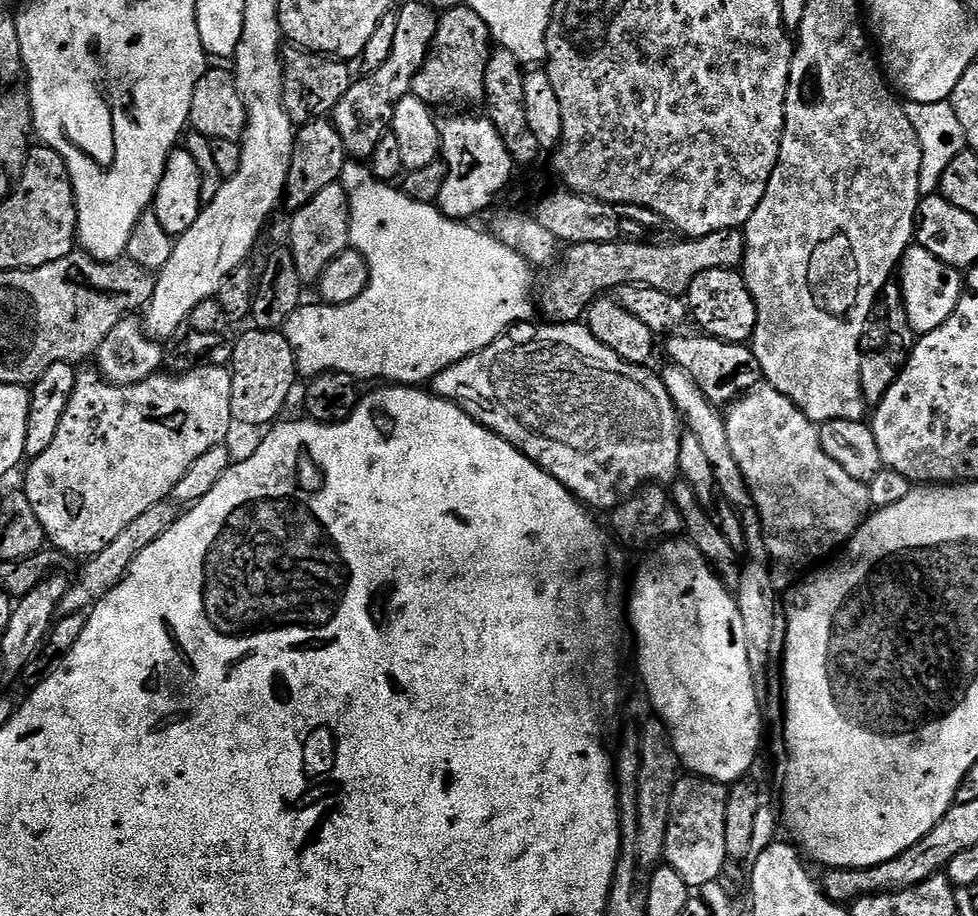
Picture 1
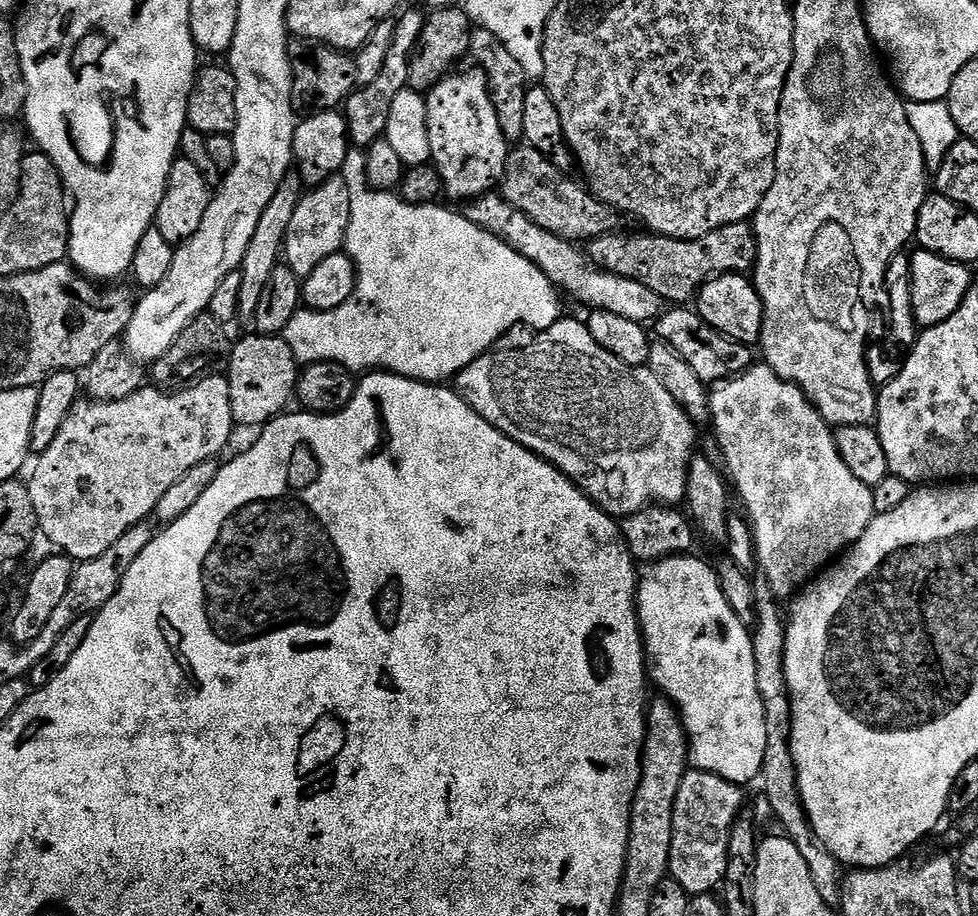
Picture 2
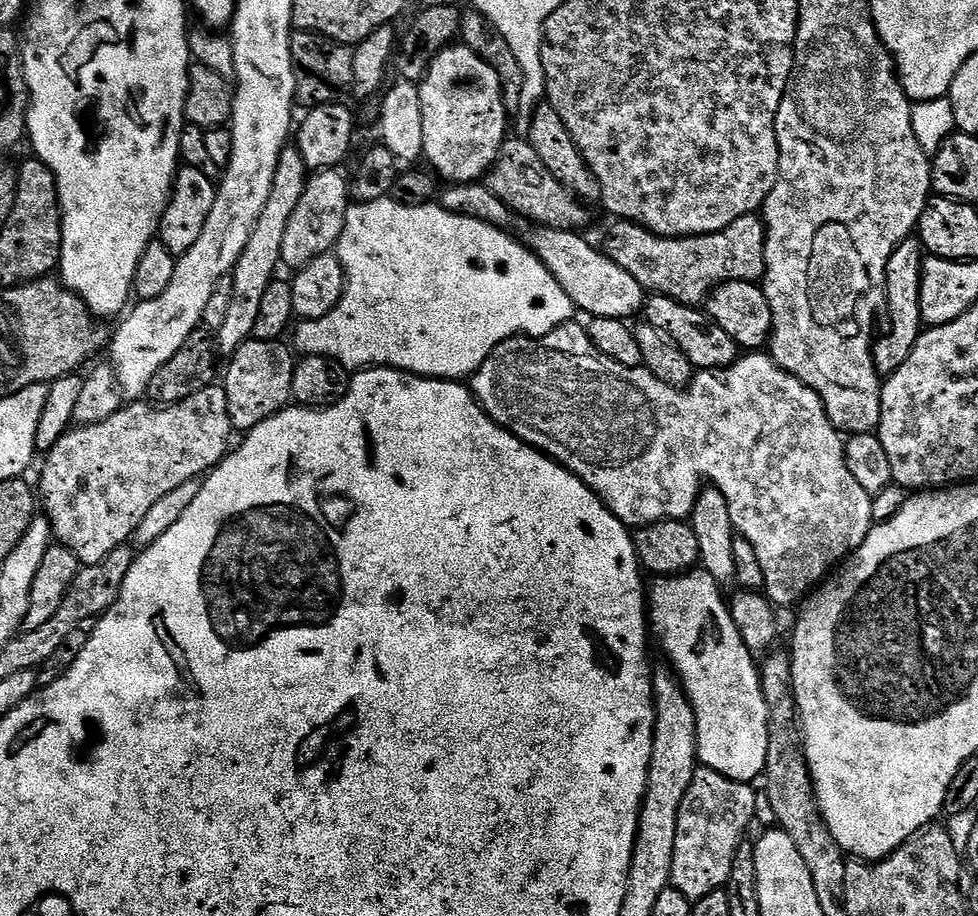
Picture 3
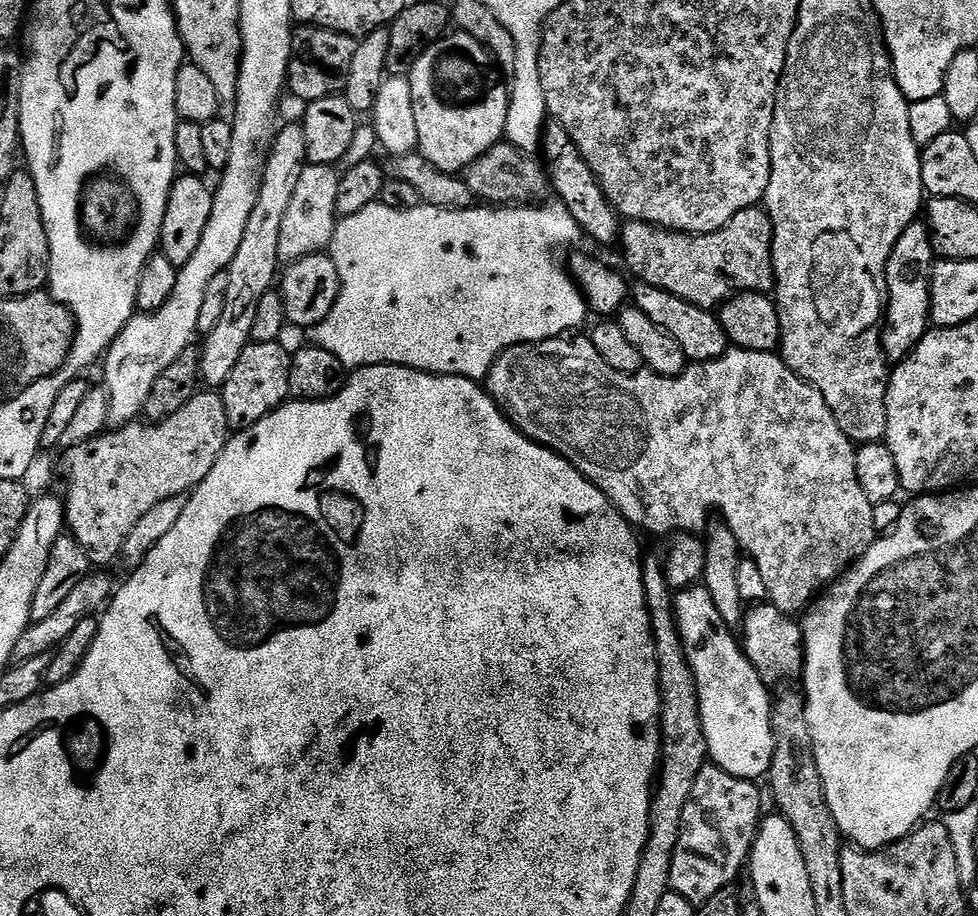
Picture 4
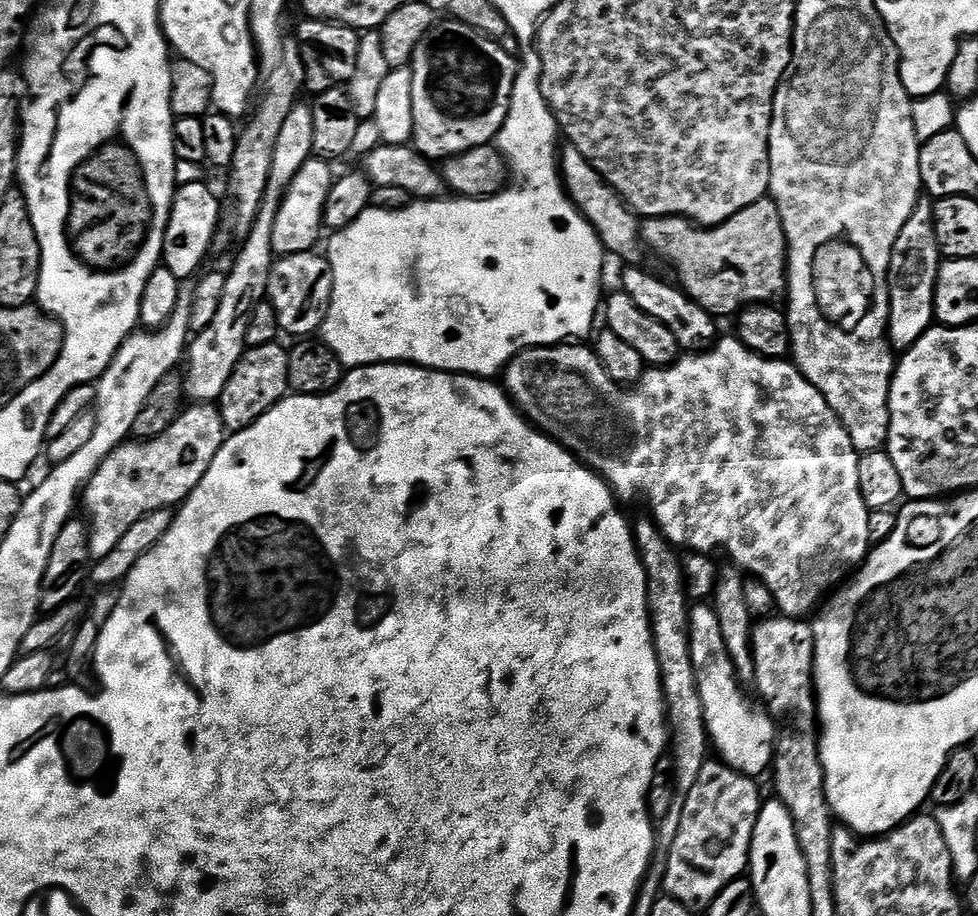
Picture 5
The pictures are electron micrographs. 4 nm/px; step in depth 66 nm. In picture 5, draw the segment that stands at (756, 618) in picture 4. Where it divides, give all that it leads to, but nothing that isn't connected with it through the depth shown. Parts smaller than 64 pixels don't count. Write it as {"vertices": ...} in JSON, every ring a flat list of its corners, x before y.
{"vertices":[[783,614,761,619,752,629,752,657,756,675,754,687,760,691,763,707,773,717,793,720,797,729,808,730,811,724,813,727,817,715,816,689,812,682,814,634,811,623]]}

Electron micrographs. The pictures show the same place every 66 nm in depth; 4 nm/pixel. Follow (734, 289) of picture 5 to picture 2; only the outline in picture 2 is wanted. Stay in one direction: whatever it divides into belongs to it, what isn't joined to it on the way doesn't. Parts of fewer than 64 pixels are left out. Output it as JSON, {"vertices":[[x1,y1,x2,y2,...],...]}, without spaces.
{"vertices":[[748,222,722,226,697,240,675,240,669,236,644,232,622,233,602,235,591,241,586,248,589,259,608,272,634,278,650,286,650,290,660,295,661,301,676,306,687,305,713,276,748,274,753,271,756,262,756,234,753,225]]}

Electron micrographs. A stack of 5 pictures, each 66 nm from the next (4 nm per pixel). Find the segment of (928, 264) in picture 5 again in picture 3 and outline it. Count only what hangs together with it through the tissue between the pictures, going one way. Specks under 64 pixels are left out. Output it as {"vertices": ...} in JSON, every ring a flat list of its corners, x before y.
{"vertices":[[909,238,901,242,888,259,884,294,886,312,888,308,888,320,892,323,892,329,889,330,888,337,881,344,879,341,878,346,872,349,872,359,876,361,877,369,883,370,885,373,897,372,904,365,920,337,922,331,920,291,922,290,925,259,926,253,919,239,916,238]]}

